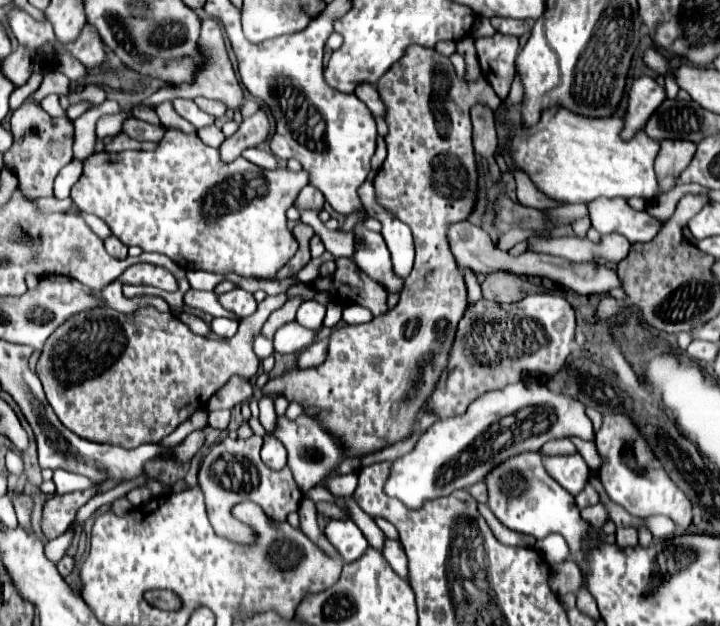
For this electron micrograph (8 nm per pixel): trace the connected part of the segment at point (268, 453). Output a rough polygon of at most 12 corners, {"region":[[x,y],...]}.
{"region":[[264,435],[262,461],[284,469],[288,451],[274,435]]}

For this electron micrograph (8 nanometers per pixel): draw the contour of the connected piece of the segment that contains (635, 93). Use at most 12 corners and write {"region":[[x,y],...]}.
{"region":[[648,75],[632,83],[622,121],[624,141],[644,129],[666,99]]}

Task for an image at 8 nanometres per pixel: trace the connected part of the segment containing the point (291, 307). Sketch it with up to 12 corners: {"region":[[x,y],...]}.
{"region":[[290,297],[268,317],[262,333],[272,339],[278,327],[294,321],[302,297]]}

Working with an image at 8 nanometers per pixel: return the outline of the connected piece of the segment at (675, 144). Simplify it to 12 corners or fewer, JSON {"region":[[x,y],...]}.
{"region":[[660,141],[654,161],[660,193],[676,187],[696,145]]}

